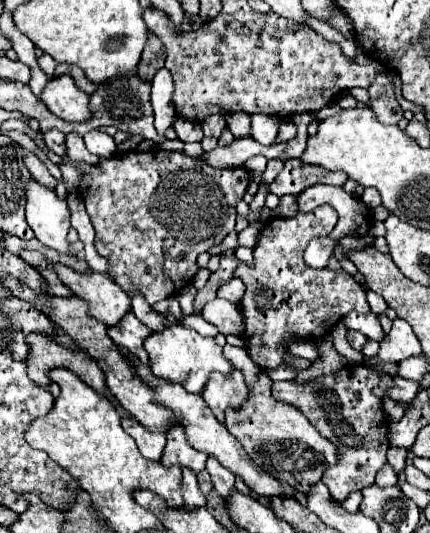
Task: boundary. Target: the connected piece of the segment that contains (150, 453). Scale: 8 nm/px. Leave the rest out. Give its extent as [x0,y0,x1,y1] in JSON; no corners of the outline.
[121,417,165,461]

